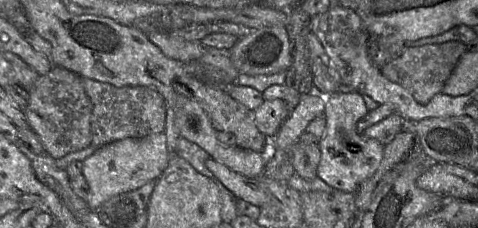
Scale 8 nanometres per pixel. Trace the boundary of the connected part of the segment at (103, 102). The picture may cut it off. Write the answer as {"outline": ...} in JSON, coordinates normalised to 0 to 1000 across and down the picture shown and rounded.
{"outline":[[[172,338],[172,364],[195,465],[192,632],[207,649],[238,618],[299,605],[345,570],[347,456],[324,390],[303,377],[241,382],[182,338]]]}

